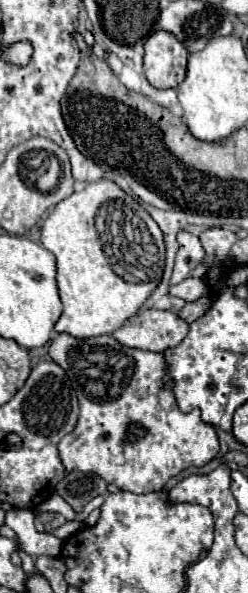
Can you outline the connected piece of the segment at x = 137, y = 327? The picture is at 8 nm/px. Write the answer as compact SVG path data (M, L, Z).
M147 309L125 321L113 337L125 347L161 353L171 345L177 345L187 335L187 329L189 323L177 313Z

